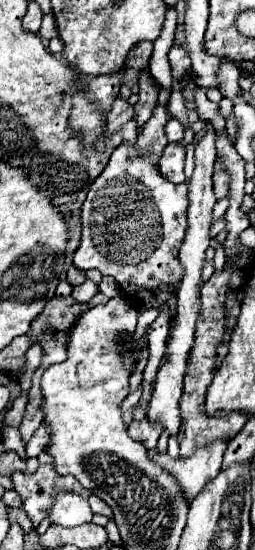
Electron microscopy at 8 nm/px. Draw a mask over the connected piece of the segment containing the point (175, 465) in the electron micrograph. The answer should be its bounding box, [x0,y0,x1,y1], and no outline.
[154,439,226,503]

